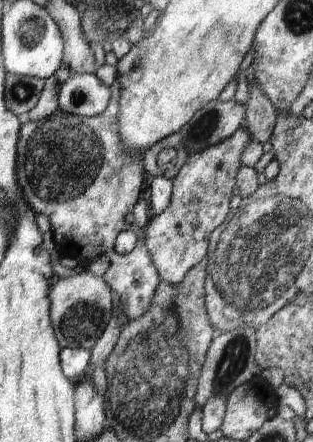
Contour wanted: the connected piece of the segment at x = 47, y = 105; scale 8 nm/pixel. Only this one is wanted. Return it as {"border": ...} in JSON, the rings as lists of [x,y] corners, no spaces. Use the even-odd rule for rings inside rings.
{"border":[[[62,66],[52,77],[45,79],[44,89],[40,95],[38,103],[31,109],[23,119],[30,121],[38,121],[44,117],[48,117],[51,113],[54,113],[59,108],[58,105],[58,91],[68,78],[70,77],[70,71],[66,67]]]}

